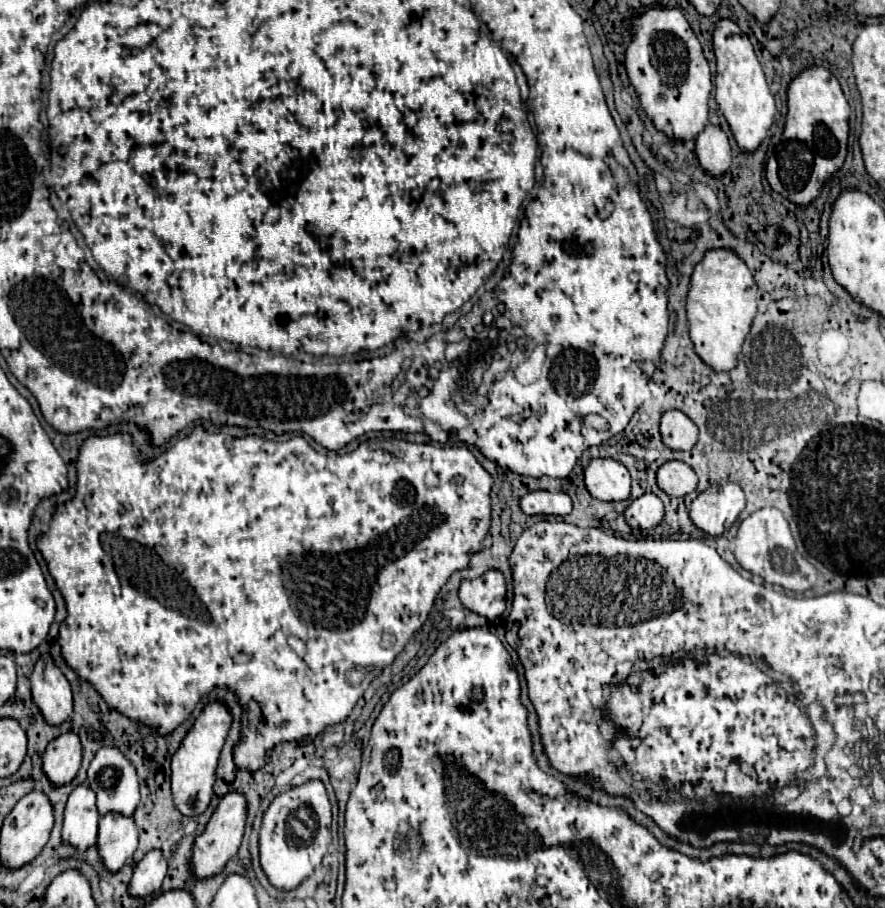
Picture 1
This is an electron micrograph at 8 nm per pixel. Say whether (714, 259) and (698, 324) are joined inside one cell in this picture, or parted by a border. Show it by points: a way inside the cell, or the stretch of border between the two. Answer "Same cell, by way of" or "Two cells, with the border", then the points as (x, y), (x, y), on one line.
Same cell, by way of (715, 278), (710, 324)

